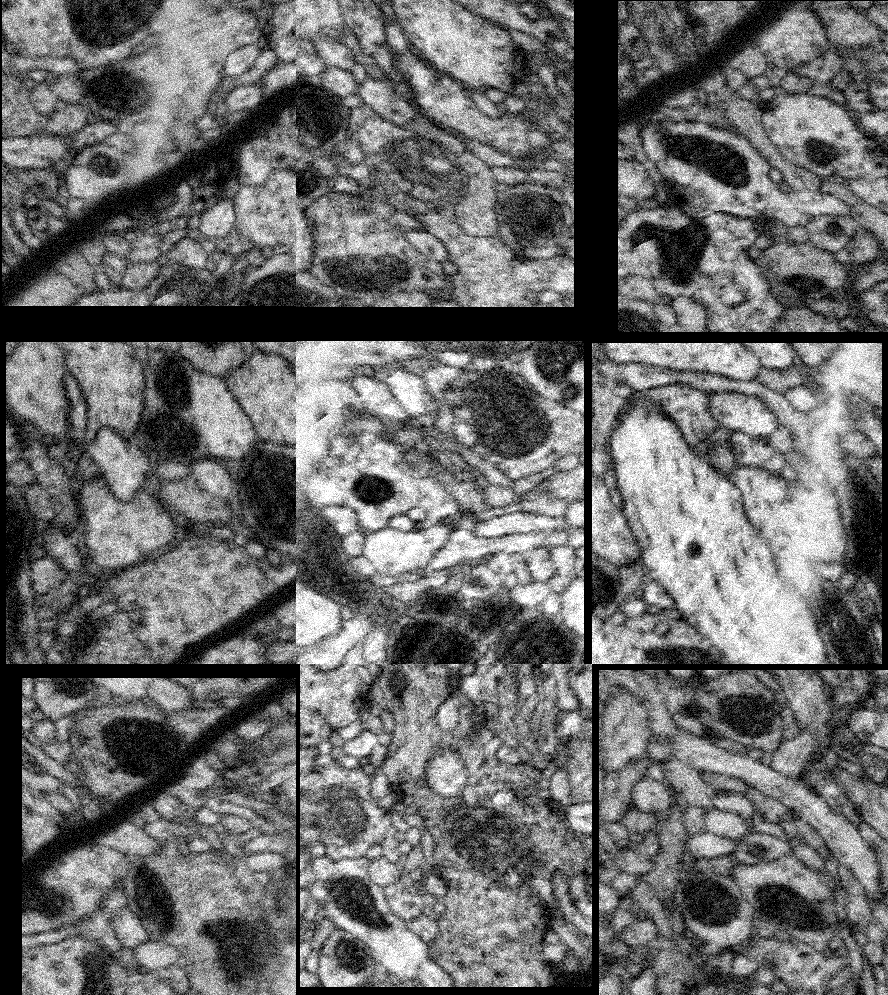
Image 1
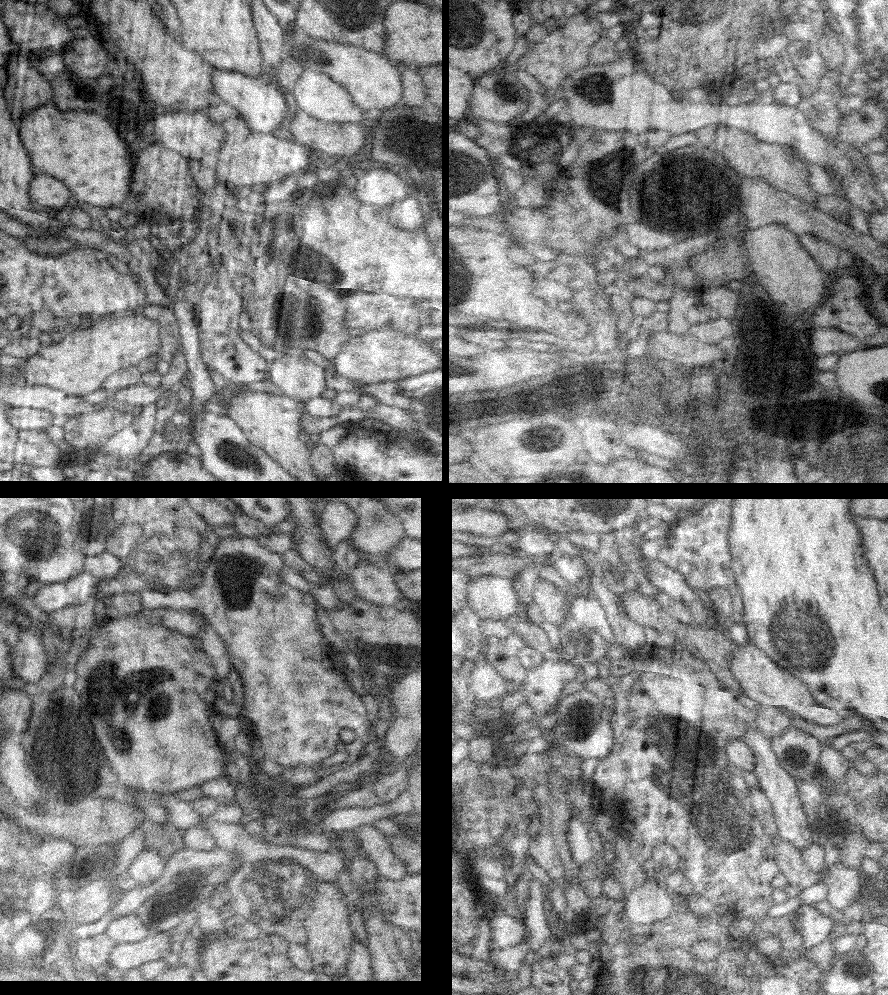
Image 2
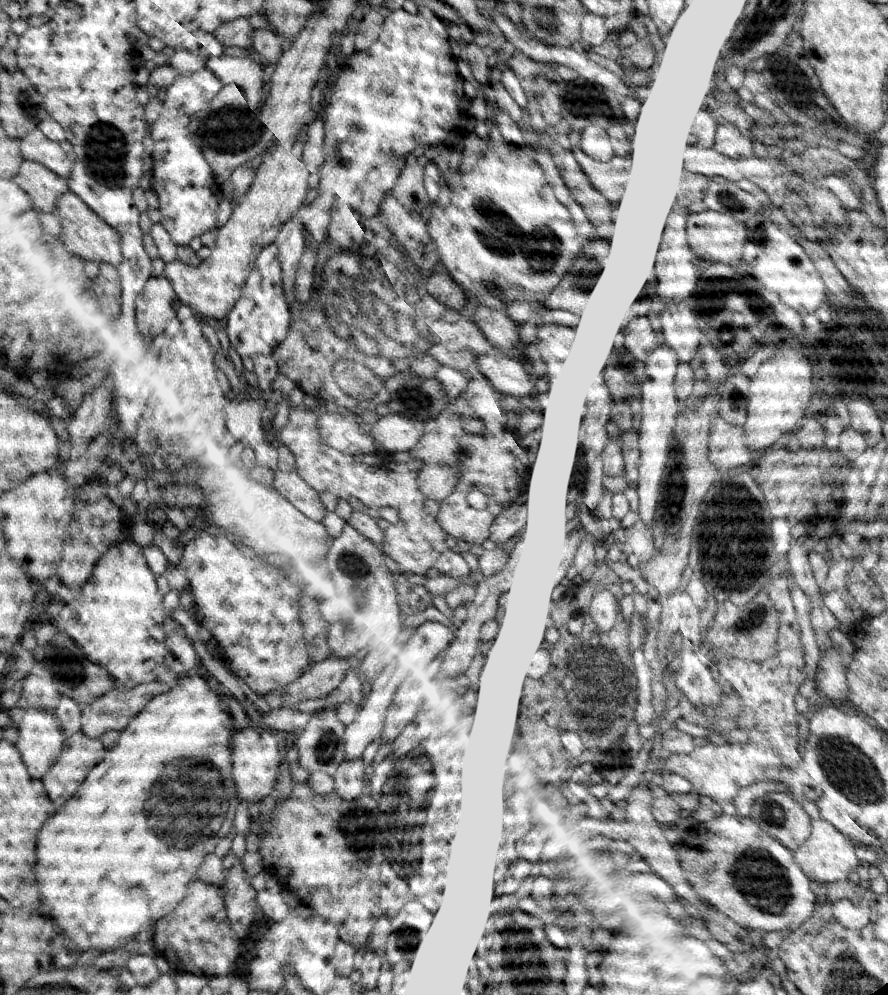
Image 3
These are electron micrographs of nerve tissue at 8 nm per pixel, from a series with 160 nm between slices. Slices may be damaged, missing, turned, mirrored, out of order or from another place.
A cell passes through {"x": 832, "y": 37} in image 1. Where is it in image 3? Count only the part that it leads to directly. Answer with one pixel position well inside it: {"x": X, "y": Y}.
{"x": 44, "y": 185}

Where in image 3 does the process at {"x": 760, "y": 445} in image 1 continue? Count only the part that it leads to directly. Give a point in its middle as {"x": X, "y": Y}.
{"x": 113, "y": 710}

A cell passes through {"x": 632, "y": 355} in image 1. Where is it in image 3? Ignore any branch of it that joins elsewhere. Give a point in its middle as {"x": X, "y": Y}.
{"x": 15, "y": 803}

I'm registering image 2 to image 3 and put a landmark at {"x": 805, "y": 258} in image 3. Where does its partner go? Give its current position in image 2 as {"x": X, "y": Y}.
{"x": 887, "y": 397}

